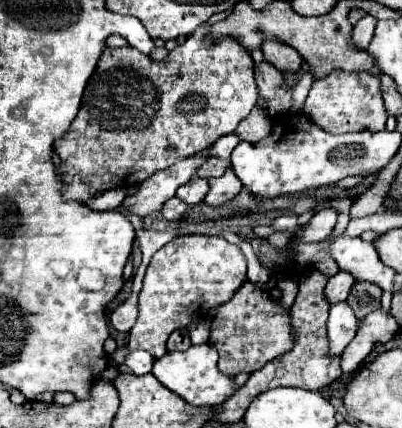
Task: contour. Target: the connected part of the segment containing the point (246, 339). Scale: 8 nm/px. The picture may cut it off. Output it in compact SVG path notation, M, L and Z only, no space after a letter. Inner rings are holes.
M245 282L229 302L215 308L211 318L209 346L219 352L219 370L223 370L223 374L255 372L265 362L293 346L293 336L289 330L289 312L283 310L273 298L265 296L259 286Z

